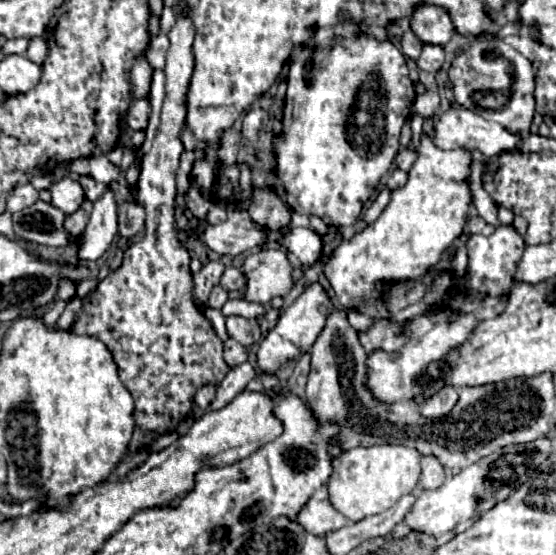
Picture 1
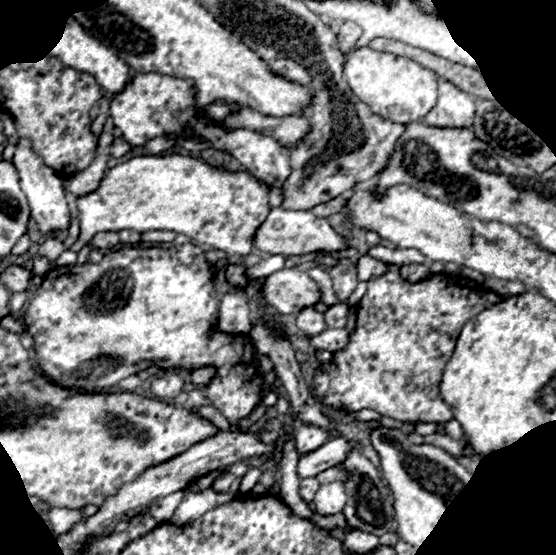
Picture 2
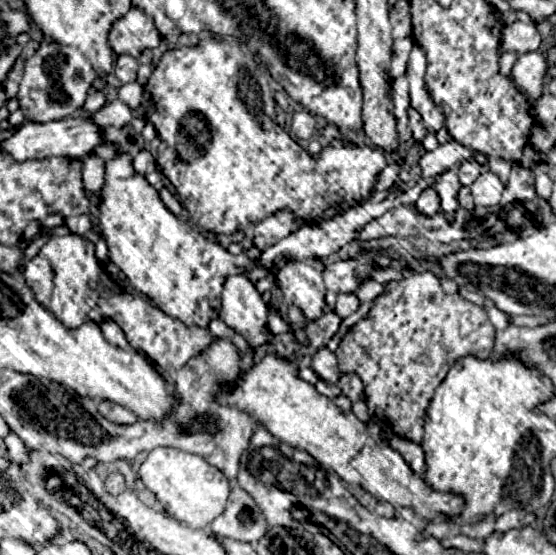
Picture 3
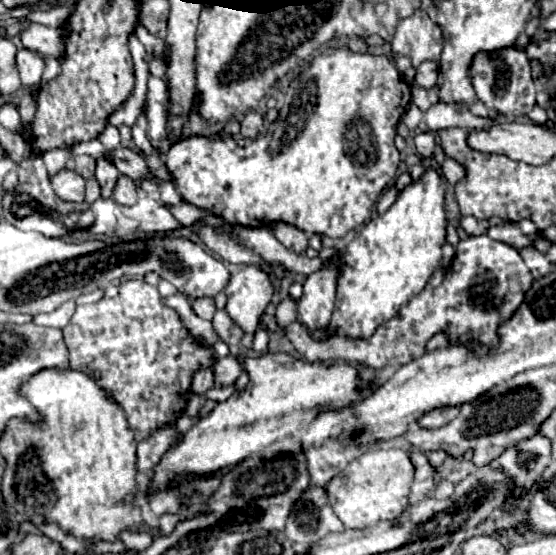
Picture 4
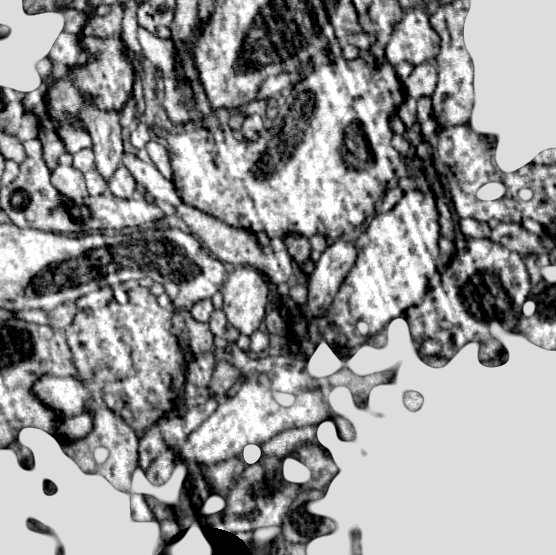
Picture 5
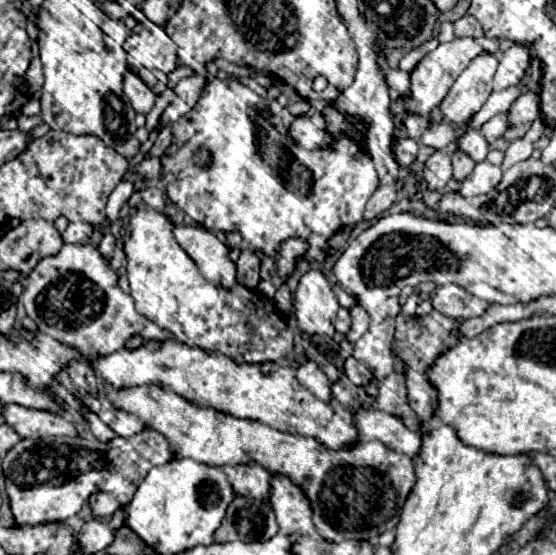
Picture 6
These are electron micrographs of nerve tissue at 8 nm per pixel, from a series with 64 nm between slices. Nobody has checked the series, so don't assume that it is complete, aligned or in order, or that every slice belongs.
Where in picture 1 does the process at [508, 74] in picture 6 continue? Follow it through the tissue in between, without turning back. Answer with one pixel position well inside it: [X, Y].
[16, 73]

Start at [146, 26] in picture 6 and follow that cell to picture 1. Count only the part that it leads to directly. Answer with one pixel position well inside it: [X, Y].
[432, 23]

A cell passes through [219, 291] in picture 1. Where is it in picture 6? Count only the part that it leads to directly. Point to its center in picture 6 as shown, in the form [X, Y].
[360, 321]

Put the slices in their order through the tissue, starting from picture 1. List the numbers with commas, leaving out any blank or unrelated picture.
1, 2, 3, 4, 5, 6

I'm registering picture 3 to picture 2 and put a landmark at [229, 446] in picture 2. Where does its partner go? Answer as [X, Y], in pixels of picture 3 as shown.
[386, 140]

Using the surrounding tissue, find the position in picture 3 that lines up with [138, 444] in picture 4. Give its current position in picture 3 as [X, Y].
[417, 444]

